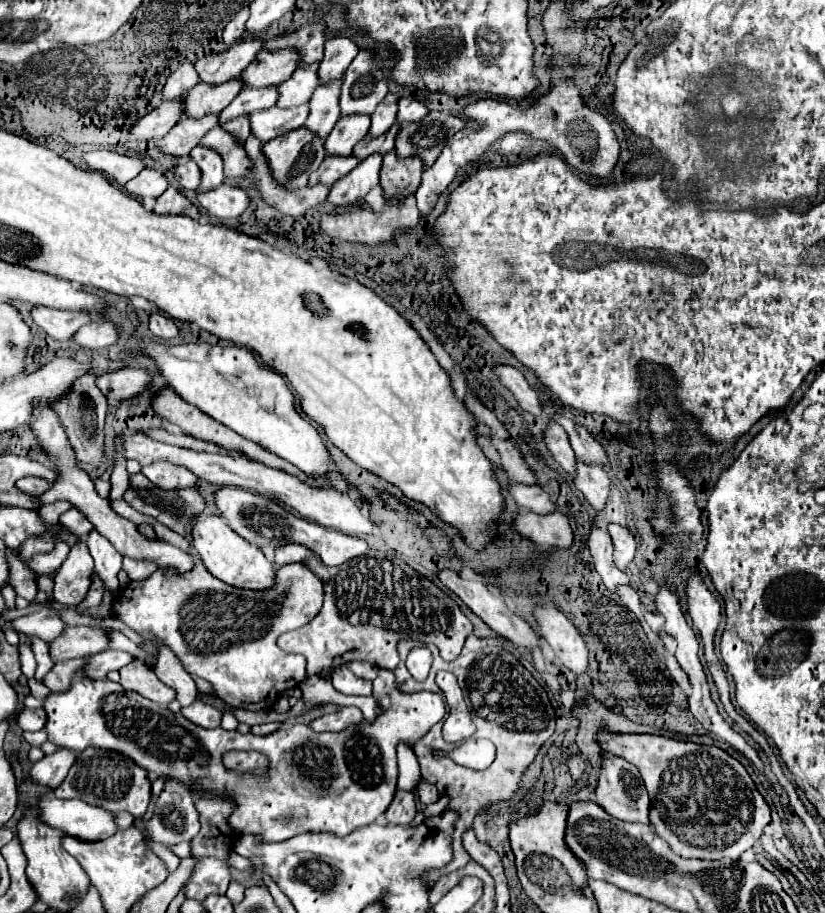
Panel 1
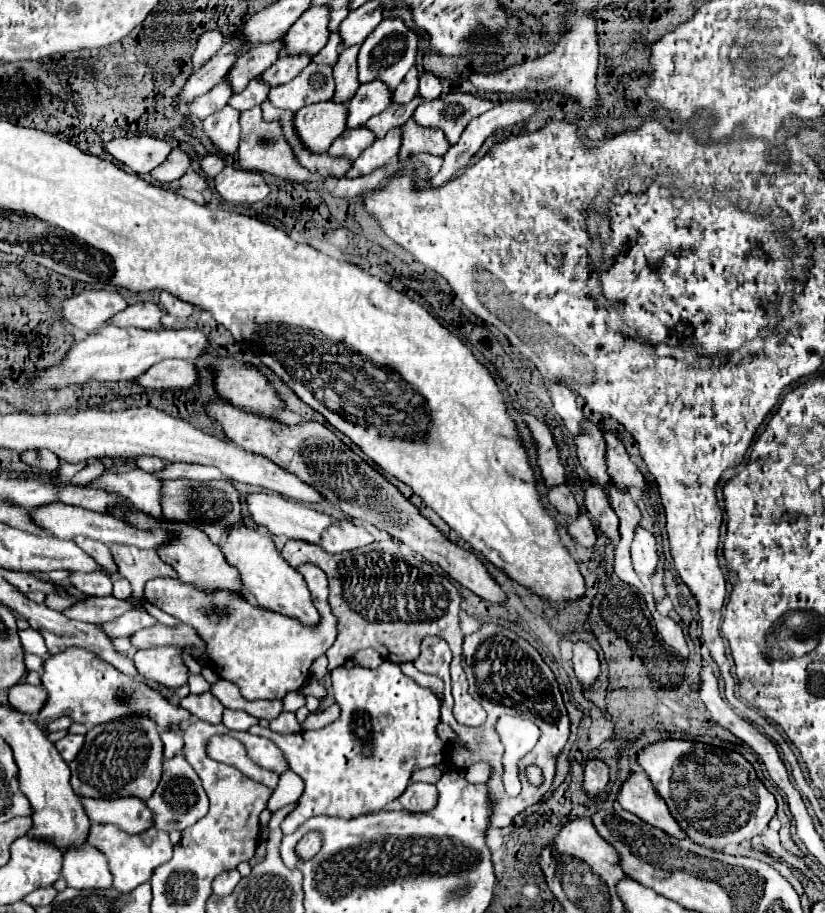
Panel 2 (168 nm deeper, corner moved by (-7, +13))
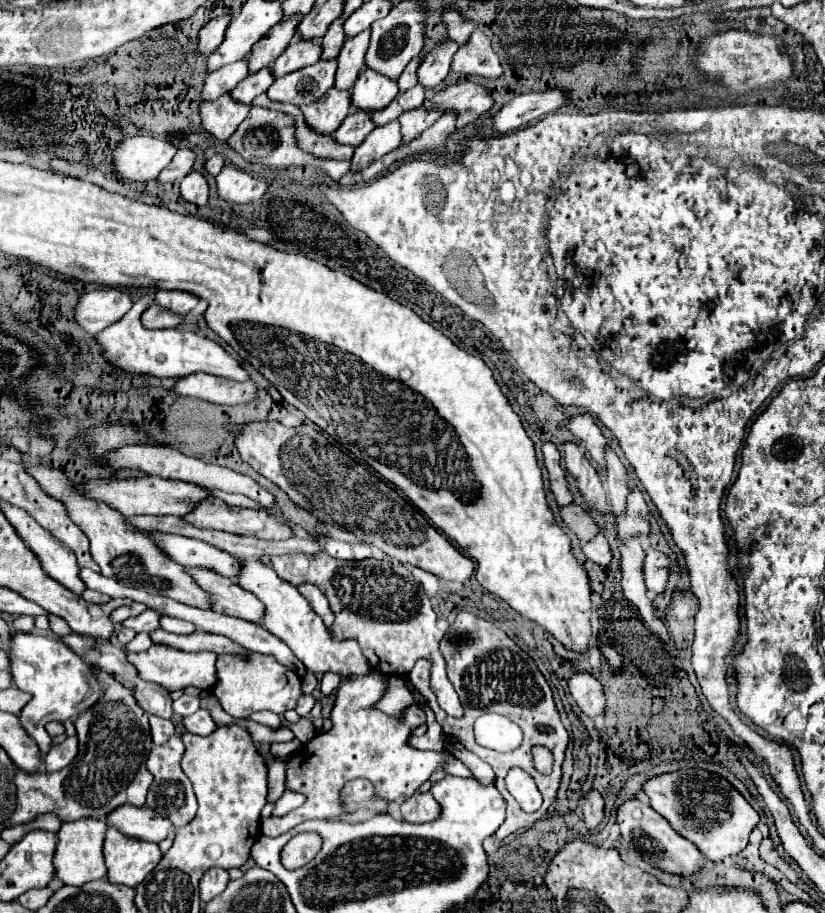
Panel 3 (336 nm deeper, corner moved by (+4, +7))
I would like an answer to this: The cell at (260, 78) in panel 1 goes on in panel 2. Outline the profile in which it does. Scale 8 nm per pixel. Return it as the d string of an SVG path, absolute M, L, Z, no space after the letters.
M314 6L308 8L296 24L282 38L282 52L286 56L300 56L310 54L314 56L320 52L328 42L328 8Z

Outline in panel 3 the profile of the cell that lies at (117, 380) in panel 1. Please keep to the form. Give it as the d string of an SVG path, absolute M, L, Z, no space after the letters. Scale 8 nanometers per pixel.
M191 374L177 378L173 390L177 394L195 396L213 404L249 404L257 398L257 386L253 380L235 382L211 374Z

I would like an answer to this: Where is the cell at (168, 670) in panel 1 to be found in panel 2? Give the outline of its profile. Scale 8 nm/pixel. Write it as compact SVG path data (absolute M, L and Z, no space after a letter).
M114 544L112 546L112 556L114 556L114 562L118 564L118 572L122 576L126 576L132 584L132 596L128 598L128 602L134 610L146 612L146 608L142 604L142 600L144 600L142 590L144 590L146 580L152 580L156 576L176 578L176 572L166 562L162 562L158 558L158 554L152 552L152 550Z

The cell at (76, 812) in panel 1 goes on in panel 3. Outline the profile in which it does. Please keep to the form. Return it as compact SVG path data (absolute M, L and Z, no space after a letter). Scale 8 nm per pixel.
M131 804L119 806L109 816L109 824L127 836L147 842L161 842L173 832L173 822L149 808L135 808Z

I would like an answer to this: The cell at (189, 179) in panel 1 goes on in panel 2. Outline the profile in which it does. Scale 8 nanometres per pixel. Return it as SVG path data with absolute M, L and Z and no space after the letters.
M208 154L208 156L204 156L202 160L200 160L200 168L206 172L206 176L208 178L214 178L222 168L224 168L224 158L222 156L218 156L218 154Z

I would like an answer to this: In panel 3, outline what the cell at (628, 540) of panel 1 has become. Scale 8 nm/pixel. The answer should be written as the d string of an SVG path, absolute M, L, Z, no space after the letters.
M649 548L645 558L645 584L653 594L663 594L671 574L671 560L659 550Z

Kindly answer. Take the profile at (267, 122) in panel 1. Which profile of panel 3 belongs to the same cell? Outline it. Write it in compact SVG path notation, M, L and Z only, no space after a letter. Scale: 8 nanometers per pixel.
M319 60L311 66L305 66L301 70L295 70L291 74L285 74L273 82L273 86L267 90L271 100L279 102L291 102L295 106L305 106L309 102L315 102L333 86L335 82L335 70L337 60Z

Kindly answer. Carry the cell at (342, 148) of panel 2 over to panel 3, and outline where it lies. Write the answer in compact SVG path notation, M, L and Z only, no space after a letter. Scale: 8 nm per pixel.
M351 110L333 136L337 142L359 146L373 128L375 124L371 120L371 110Z

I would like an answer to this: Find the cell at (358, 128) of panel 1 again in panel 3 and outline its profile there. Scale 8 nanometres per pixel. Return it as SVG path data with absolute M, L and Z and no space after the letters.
M363 68L353 86L351 102L361 110L381 110L387 106L399 92L397 80L391 80L375 70Z

